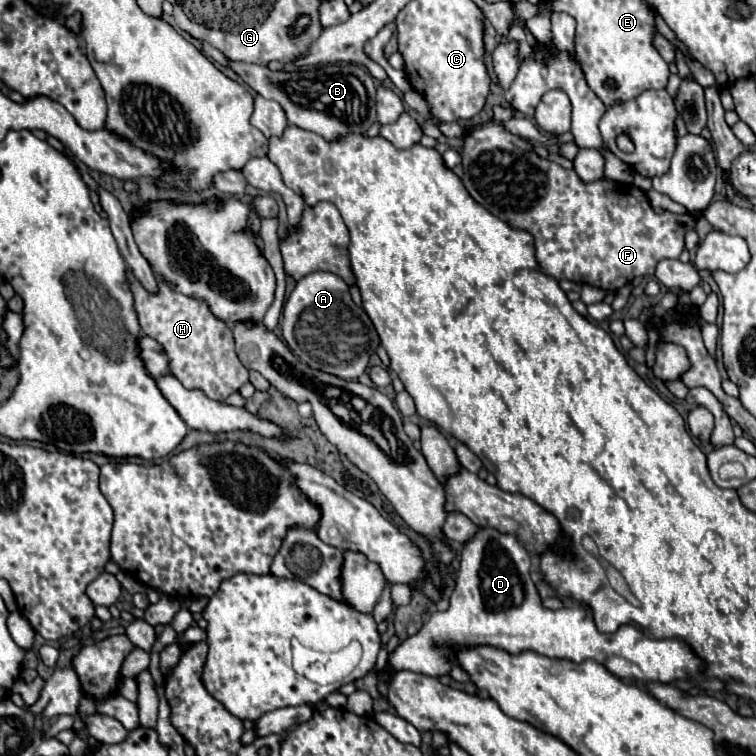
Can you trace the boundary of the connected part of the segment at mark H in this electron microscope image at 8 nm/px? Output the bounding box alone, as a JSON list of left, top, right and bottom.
[126,270,248,400]

